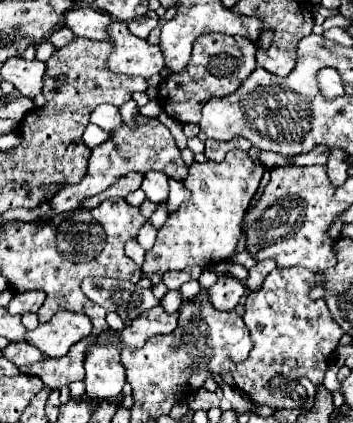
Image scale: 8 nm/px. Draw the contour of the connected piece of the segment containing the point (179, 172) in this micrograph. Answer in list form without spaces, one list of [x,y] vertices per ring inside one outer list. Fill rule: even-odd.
[[[138,117],[138,129],[126,129],[126,125],[118,131],[114,131],[110,135],[110,139],[98,147],[92,149],[92,157],[90,157],[90,165],[88,165],[88,173],[86,177],[76,183],[76,185],[68,185],[64,189],[58,191],[58,195],[52,197],[52,213],[50,215],[42,215],[38,221],[42,219],[50,219],[62,211],[72,211],[72,209],[80,209],[84,199],[98,195],[102,191],[106,191],[118,177],[130,173],[130,171],[138,171],[138,173],[148,173],[148,171],[162,171],[172,179],[184,181],[188,175],[188,167],[182,161],[180,149],[174,143],[172,133],[168,131],[168,127],[164,127],[158,119],[150,119],[150,117]]]

